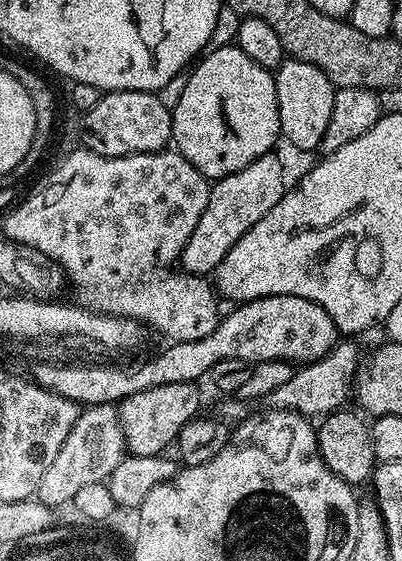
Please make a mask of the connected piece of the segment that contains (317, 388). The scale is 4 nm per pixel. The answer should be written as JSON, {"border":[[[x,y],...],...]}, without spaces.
{"border":[[[338,342],[325,357],[319,358],[313,363],[306,363],[304,366],[298,367],[294,371],[291,382],[287,382],[284,386],[279,386],[279,390],[275,390],[275,394],[267,397],[268,403],[275,408],[288,408],[291,412],[297,412],[306,418],[324,418],[330,412],[335,412],[337,409],[344,409],[347,402],[345,399],[350,399],[351,393],[355,388],[355,377],[359,367],[359,356],[357,360],[357,348],[353,344],[344,344]]]}

